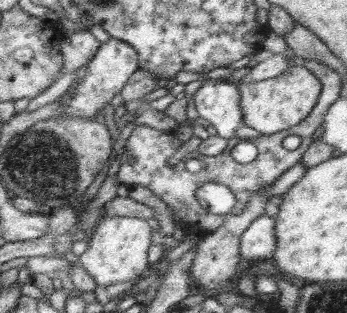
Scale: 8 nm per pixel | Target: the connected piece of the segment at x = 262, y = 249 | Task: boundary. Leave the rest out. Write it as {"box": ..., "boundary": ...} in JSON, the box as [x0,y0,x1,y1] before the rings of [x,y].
{"box":[240,214,276,262],"boundary":[[[262,214],[242,233],[240,254],[244,262],[272,258],[276,243],[275,219]]]}

